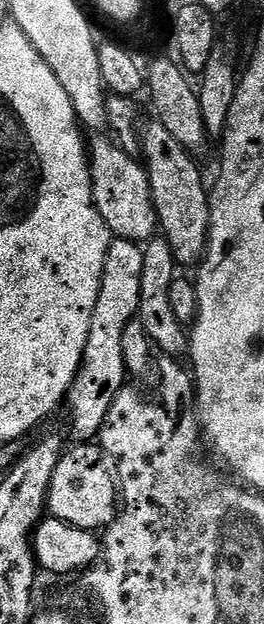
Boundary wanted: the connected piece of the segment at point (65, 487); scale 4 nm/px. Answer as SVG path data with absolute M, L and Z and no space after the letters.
M78 446L75 452L67 451L56 466L50 479L50 492L46 495L48 512L60 522L79 527L80 530L97 533L112 523L120 507L116 484L109 475L98 468L86 465L85 447Z

